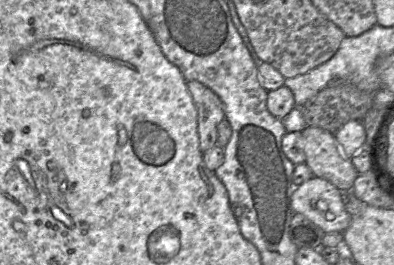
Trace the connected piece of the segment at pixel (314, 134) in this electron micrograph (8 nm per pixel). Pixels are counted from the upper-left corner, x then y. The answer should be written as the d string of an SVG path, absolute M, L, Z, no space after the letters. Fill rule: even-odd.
M307 126L301 135L305 163L313 175L329 181L341 192L351 191L359 173L351 160L342 153L334 135L313 126Z

